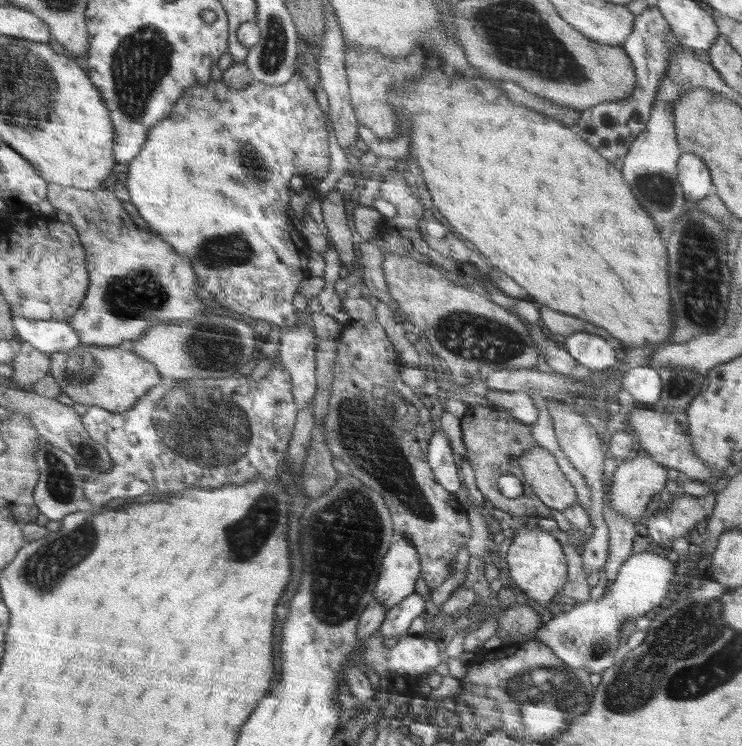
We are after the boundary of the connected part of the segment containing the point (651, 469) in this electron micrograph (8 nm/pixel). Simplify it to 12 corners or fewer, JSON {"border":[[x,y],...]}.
{"border":[[635,453],[621,461],[610,505],[639,522],[668,482],[666,465]]}

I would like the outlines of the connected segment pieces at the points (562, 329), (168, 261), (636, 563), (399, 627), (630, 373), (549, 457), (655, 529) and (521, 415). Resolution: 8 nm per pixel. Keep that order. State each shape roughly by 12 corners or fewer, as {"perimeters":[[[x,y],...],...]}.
{"perimeters":[[[540,308],[548,330],[556,336],[592,332],[614,342],[612,334],[586,320]],[[50,183],[92,284],[83,344],[129,346],[208,310],[188,256],[106,188]],[[632,553],[601,600],[532,634],[574,668],[620,664],[622,623],[662,605],[676,567]],[[413,592],[387,610],[380,630],[385,637],[407,633],[426,600]],[[650,366],[628,369],[624,390],[645,407],[657,407],[662,381]],[[536,445],[521,472],[550,509],[564,512],[577,494],[556,463]],[[716,494],[675,499],[645,523],[650,540],[672,548],[706,520]],[[488,387],[490,406],[503,407],[523,423],[533,424],[539,410],[526,391]]]}

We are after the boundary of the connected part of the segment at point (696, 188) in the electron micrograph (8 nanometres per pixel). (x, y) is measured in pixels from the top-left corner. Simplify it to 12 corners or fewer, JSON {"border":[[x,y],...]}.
{"border":[[682,153],[678,180],[691,203],[710,194],[708,165],[694,153]]}

